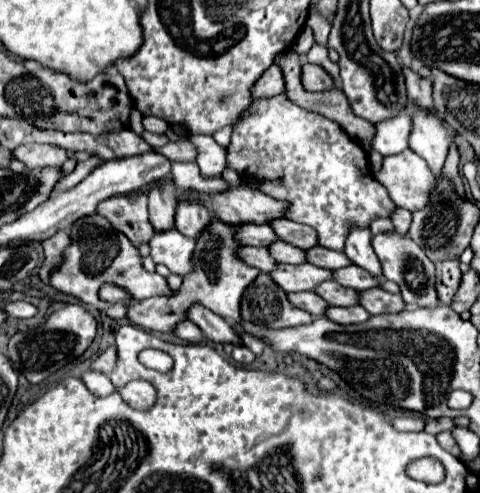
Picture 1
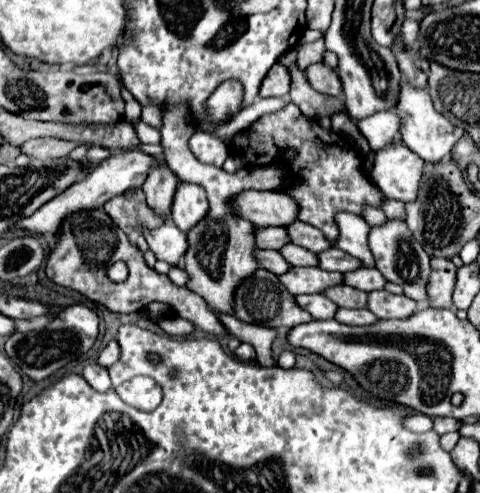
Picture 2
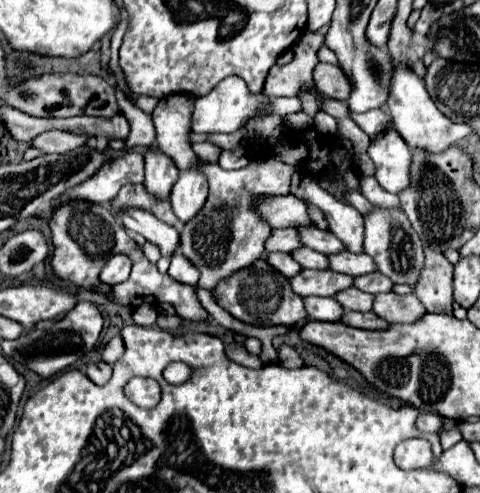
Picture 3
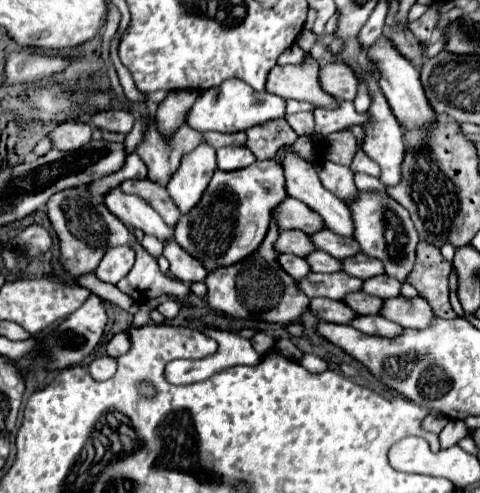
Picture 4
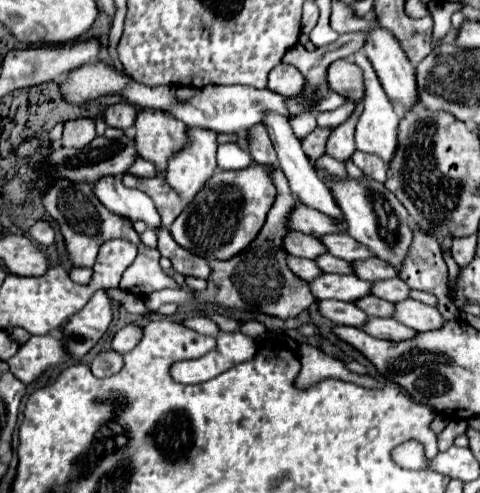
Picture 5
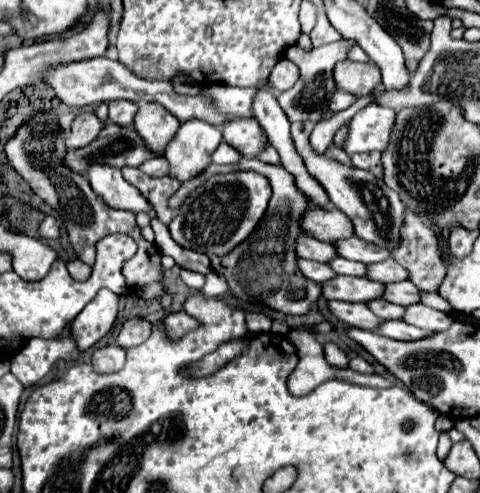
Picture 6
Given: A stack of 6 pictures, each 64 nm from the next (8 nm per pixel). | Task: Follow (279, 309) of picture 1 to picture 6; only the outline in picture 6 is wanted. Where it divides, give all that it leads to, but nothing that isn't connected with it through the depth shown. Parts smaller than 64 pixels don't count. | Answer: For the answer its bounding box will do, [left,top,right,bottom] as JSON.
[169,158,322,314]

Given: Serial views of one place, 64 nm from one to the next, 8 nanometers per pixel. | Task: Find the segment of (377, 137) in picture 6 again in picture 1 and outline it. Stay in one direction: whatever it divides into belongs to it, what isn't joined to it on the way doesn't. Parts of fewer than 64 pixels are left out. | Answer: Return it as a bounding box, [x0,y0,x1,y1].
[376,148,436,212]

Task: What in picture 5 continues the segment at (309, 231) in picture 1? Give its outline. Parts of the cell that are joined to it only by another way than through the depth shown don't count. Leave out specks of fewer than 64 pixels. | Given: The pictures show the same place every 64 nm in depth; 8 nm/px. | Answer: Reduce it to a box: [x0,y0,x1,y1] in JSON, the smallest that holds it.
[324,234,376,260]

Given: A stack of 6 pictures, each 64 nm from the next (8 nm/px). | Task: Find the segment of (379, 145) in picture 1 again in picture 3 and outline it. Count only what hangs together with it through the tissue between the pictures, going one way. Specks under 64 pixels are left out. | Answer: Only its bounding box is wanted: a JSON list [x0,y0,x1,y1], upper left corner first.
[348,110,392,138]

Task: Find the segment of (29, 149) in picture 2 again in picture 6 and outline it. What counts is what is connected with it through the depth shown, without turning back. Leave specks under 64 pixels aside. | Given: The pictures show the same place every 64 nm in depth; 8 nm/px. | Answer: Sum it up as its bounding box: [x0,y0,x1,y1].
[66,112,106,148]

